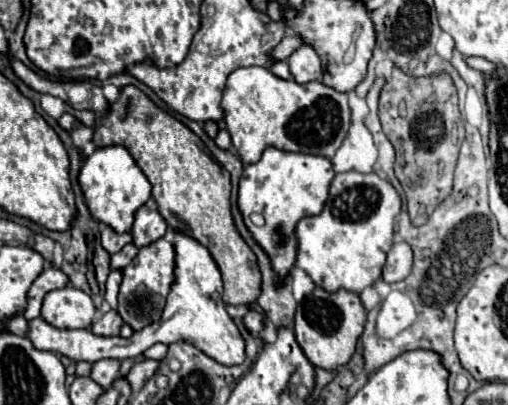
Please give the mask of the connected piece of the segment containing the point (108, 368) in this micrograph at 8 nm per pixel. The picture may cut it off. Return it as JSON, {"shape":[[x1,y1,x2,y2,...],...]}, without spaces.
{"shape":[[99,360,91,366,91,378,101,388,109,388,117,376,119,376,119,362,117,360]]}

